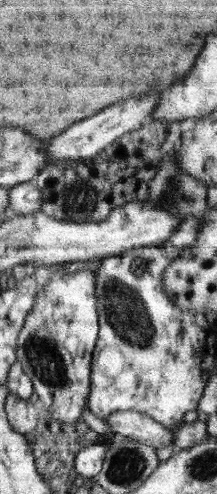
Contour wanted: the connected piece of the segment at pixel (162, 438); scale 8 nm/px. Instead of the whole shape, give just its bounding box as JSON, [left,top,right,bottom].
[104,411,176,448]

